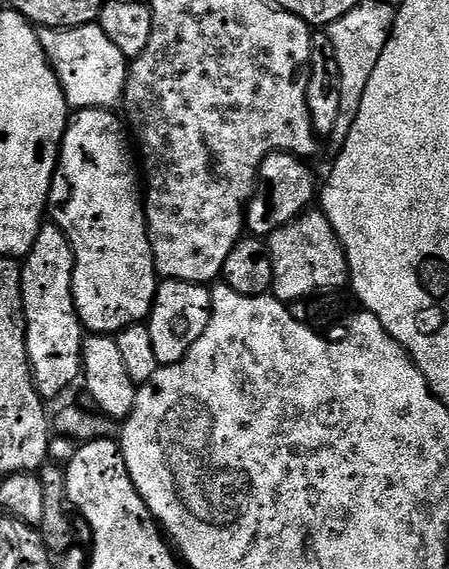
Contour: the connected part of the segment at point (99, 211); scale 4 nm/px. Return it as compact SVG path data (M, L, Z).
M109 108L79 110L70 117L69 127L61 141L61 154L57 158L57 171L53 174L47 203L52 225L64 230L73 245L73 303L77 317L89 334L110 336L116 336L128 326L136 326L148 319L159 285L149 243L149 227L145 224L139 170L133 167L135 150L131 145L131 134L126 123L113 113Z

